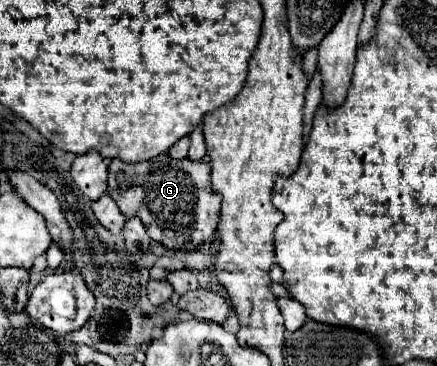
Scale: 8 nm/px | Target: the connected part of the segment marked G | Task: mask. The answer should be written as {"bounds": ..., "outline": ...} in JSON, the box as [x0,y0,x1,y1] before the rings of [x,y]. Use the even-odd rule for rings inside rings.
{"bounds":[108,153,222,251],"outline":[[[166,153],[144,163],[122,163],[118,159],[112,159],[108,167],[108,195],[116,201],[122,215],[140,217],[150,239],[162,243],[168,249],[192,251],[198,245],[212,243],[216,239],[222,197],[214,193],[210,187],[210,163],[206,159],[200,159],[200,161],[192,161],[188,157],[170,159],[170,155]]]}

